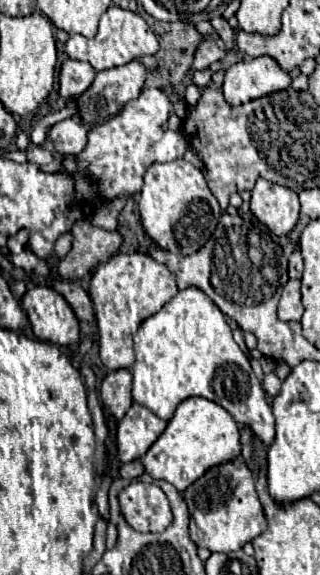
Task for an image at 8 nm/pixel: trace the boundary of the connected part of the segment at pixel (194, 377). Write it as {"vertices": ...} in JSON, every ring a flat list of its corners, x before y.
{"vertices":[[197,288,181,290,157,314,149,316,135,334,133,400,163,420,169,420,177,404,189,396,201,396,223,406,235,422,251,426,265,446,275,438,275,420,265,400,261,382,251,370,249,358,233,340,225,314]]}

